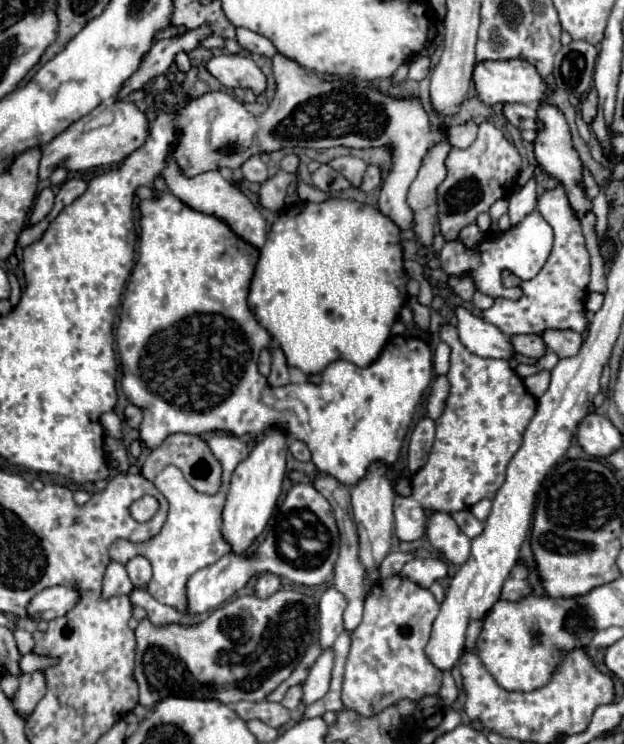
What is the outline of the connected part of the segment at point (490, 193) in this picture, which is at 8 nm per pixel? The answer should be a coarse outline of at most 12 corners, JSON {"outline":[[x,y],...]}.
{"outline":[[490,122],[436,188],[444,240],[514,192],[520,154]]}

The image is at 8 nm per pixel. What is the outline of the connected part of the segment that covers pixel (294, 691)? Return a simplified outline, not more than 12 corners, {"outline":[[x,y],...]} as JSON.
{"outline":[[302,686],[288,688],[282,704],[288,710],[300,704]]}

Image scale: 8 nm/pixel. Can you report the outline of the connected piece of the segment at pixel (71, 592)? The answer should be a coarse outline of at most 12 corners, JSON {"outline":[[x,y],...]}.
{"outline":[[52,586],[32,598],[30,618],[48,622],[80,600],[76,588]]}

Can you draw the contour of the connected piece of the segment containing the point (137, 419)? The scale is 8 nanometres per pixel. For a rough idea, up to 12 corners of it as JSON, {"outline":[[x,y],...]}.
{"outline":[[128,404],[124,410],[126,424],[138,428],[142,422],[142,410],[134,404]]}

